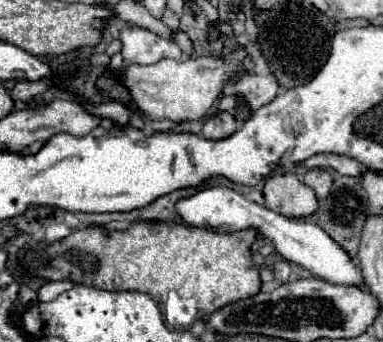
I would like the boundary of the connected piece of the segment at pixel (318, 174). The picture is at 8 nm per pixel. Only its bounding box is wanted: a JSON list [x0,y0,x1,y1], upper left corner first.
[303,168,333,200]

